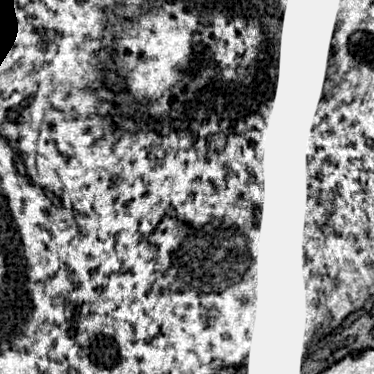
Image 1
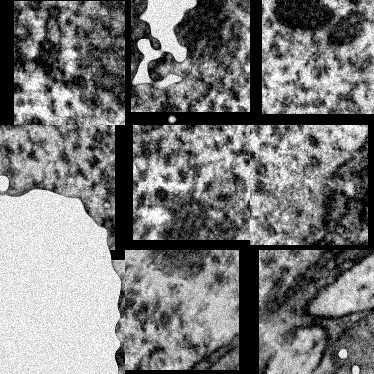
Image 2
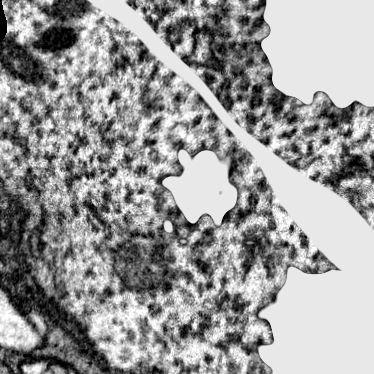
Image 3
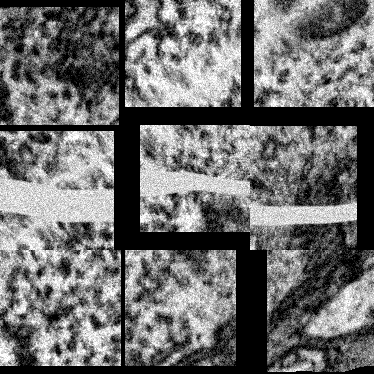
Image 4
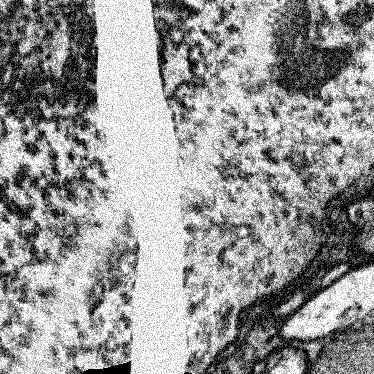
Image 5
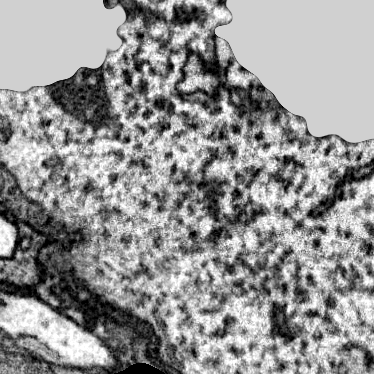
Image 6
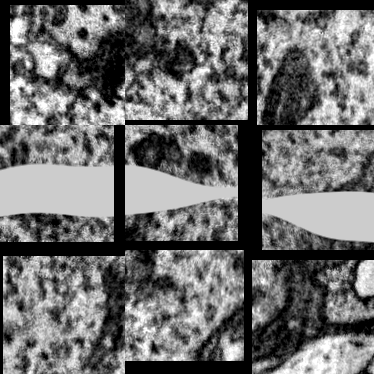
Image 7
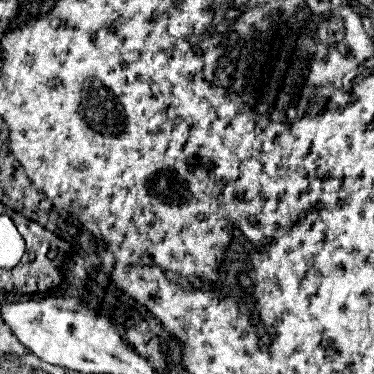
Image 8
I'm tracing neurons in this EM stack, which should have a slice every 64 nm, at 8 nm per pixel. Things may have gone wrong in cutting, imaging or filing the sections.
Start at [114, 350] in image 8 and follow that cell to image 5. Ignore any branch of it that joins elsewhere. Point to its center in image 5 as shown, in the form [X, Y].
[352, 296]

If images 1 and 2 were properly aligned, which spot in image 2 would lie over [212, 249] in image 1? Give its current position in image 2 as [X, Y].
[197, 224]

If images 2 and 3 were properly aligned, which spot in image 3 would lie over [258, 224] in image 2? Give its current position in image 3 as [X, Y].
[76, 246]

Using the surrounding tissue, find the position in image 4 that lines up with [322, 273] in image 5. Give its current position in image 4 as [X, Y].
[333, 270]

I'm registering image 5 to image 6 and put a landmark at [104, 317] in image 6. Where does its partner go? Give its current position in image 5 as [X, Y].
[279, 294]

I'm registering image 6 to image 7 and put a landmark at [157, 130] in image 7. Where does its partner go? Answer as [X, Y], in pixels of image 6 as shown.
[205, 159]

